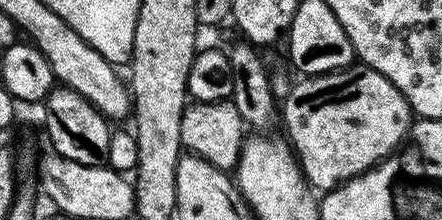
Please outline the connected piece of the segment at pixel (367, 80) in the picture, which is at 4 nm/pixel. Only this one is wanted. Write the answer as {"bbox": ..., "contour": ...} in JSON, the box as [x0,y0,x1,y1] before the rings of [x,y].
{"bbox":[281,69,413,192],"contour":[[[355,69],[300,77],[300,82],[288,89],[281,102],[281,122],[283,118],[283,126],[291,137],[289,145],[299,159],[303,177],[319,192],[336,190],[344,182],[350,182],[366,170],[372,170],[378,162],[385,161],[390,154],[400,149],[413,130],[411,105],[405,96],[401,96],[397,87],[385,76],[381,76],[381,72]]]}

